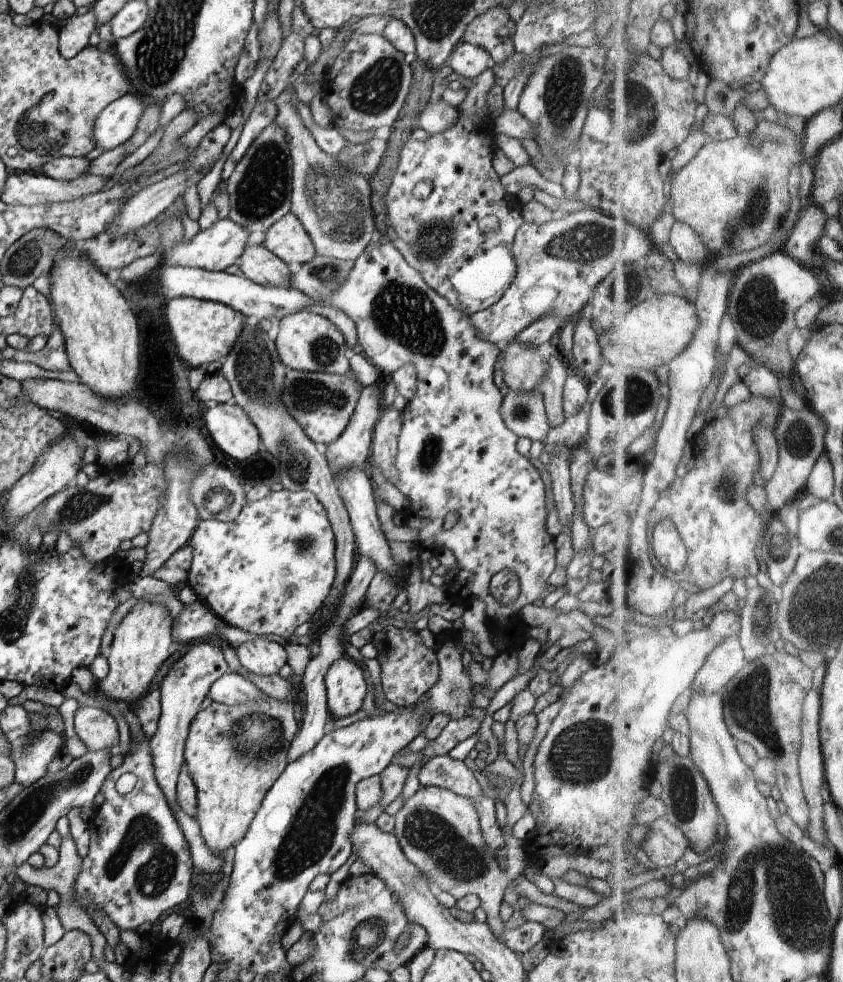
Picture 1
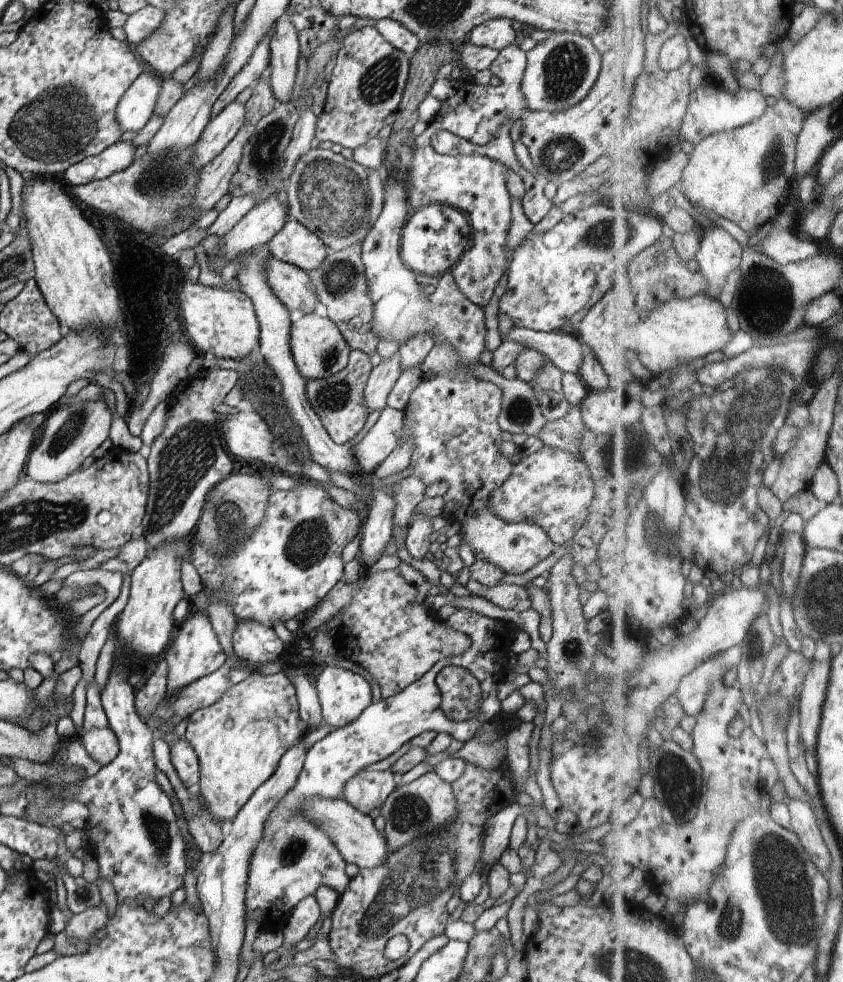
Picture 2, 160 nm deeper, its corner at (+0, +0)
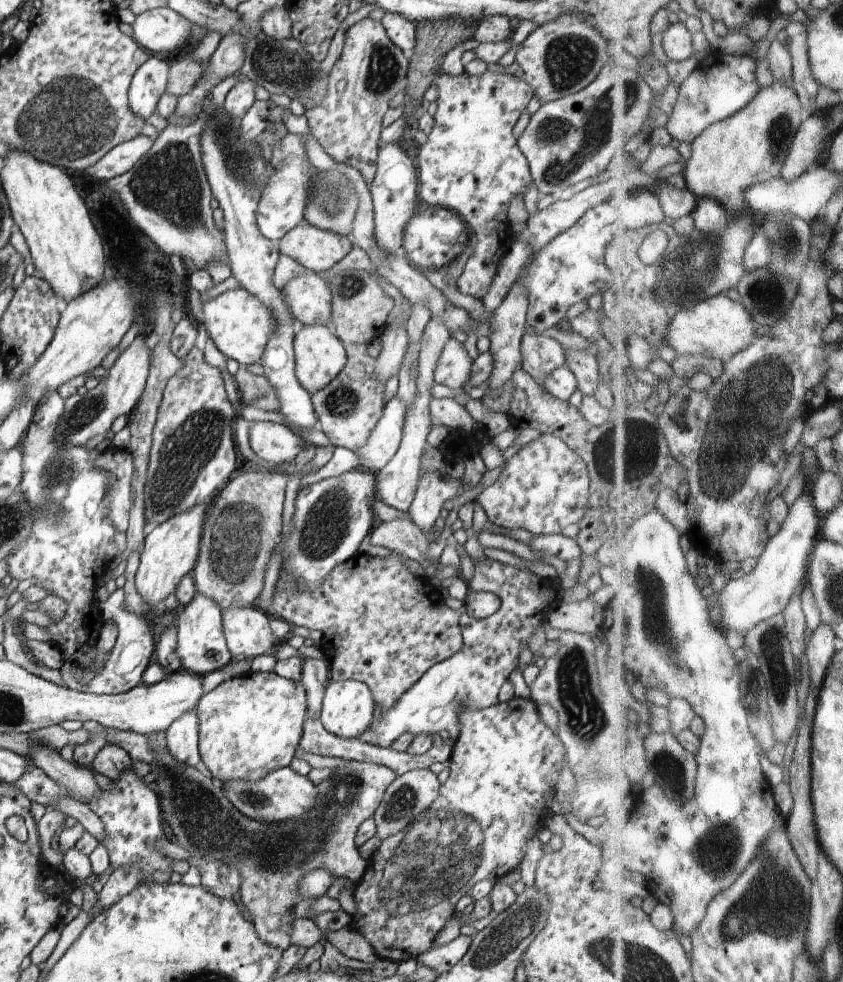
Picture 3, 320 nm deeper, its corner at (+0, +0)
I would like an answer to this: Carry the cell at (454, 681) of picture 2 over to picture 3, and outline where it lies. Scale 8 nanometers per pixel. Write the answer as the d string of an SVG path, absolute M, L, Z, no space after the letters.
M513 697L512 699L492 705L488 708L472 709L467 707L459 716L460 730L453 745L453 751L449 760L448 780L441 785L441 790L432 804L423 809L421 816L407 824L405 829L400 829L396 834L385 838L378 850L368 861L366 872L362 875L360 882L356 884L356 891L353 890L355 903L358 905L357 914L352 917L354 925L370 941L378 958L388 959L401 963L405 960L418 959L420 954L433 946L436 935L444 928L444 925L456 915L455 906L462 896L471 892L476 882L490 879L495 882L500 876L518 868L524 856L526 856L526 844L532 836L537 835L541 816L546 811L546 796L554 794L554 786L560 774L560 768L564 761L564 747L559 736L540 718L538 704L533 699Z

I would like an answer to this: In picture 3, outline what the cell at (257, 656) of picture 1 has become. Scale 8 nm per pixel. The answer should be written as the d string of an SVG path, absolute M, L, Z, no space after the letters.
M257 604L223 609L221 619L225 641L233 657L251 659L274 650L276 638L270 629L271 617Z

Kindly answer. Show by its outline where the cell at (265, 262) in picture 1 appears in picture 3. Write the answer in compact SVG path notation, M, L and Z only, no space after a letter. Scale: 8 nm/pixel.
M308 271L288 282L282 291L293 316L302 324L332 328L333 294L324 279Z

